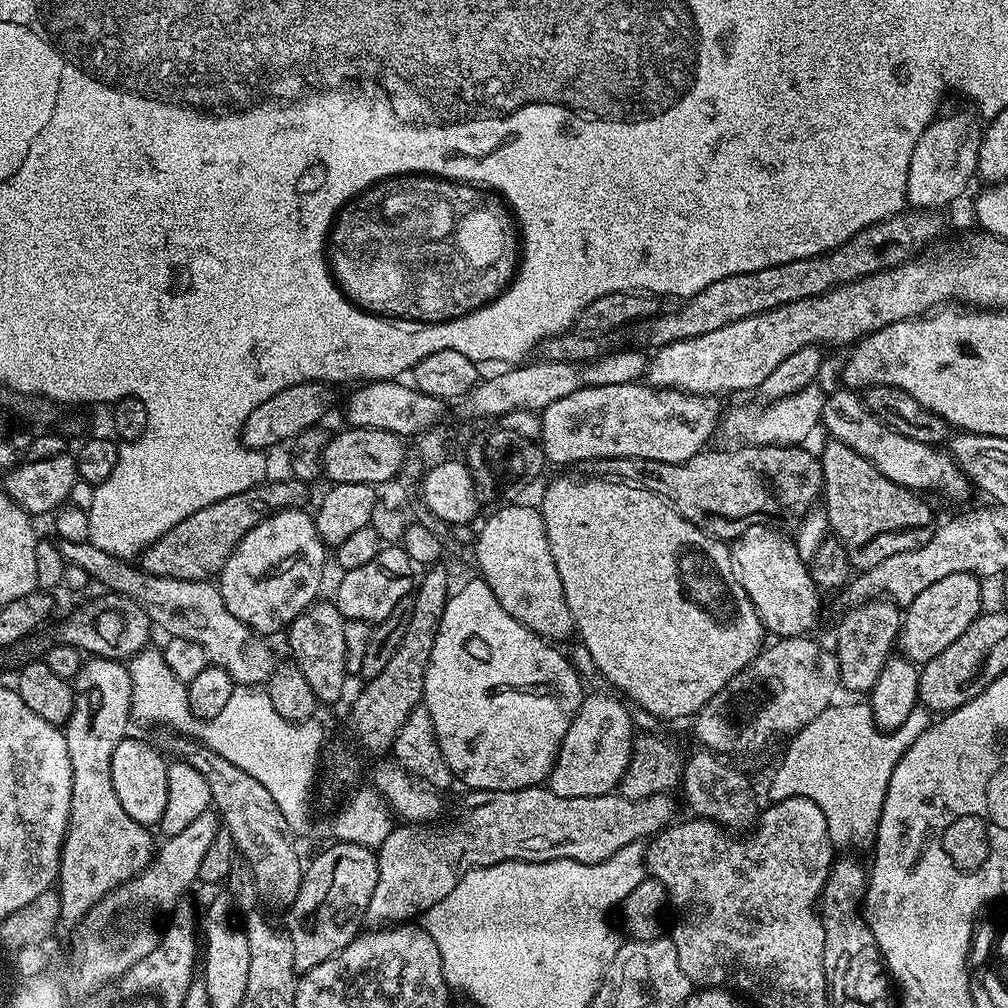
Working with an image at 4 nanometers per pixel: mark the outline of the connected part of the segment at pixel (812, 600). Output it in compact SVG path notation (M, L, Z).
M749 523L740 541L731 545L731 567L754 610L758 610L758 618L773 637L805 635L820 616L821 589L813 582L812 573L801 560L795 543L764 524L767 523Z

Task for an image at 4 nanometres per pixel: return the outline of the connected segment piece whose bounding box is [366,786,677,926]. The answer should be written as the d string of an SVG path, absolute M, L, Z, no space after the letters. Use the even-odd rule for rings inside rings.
M537 786L509 792L473 791L469 796L472 796L468 800L469 808L445 828L396 826L389 831L386 842L382 842L376 852L378 886L374 886L374 894L370 894L366 913L369 921L377 920L377 925L384 926L389 922L412 922L423 917L424 913L430 910L430 906L442 902L442 898L446 898L446 894L454 890L461 876L470 868L485 868L507 860L573 860L597 864L618 854L622 846L641 843L655 836L657 832L664 831L677 819L675 795L666 792L641 800L631 800L619 794L562 798L547 786Z

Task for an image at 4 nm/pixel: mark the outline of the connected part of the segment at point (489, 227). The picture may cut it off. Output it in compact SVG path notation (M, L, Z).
M423 174L393 176L380 181L379 184L373 184L365 192L349 200L343 208L335 213L326 241L326 259L332 273L332 279L356 307L363 308L365 312L374 312L377 316L386 316L397 320L421 320L427 324L440 324L444 320L462 318L473 312L475 308L484 307L485 304L496 299L512 283L518 271L518 261L522 256L522 240L518 235L518 221L507 203L500 202L496 208L495 202L488 200L479 208L480 195L482 192L479 187L441 180Z

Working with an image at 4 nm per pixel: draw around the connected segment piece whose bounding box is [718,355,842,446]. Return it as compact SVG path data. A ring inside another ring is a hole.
M829 355L820 364L820 369L813 383L802 390L780 400L765 403L765 408L756 404L744 404L741 408L732 408L723 413L718 424L718 432L728 440L736 440L740 446L755 446L758 444L782 444L785 446L800 446L804 439L815 428L819 429L824 415L824 403L828 401L828 393L837 391L838 381L842 376L841 357ZM837 380L837 384L836 384Z

